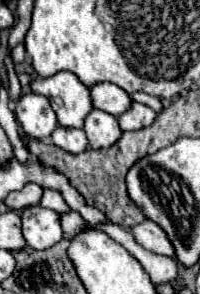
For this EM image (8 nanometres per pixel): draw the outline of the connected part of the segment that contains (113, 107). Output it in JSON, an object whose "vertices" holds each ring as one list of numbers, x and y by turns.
{"vertices":[[97,83,97,85,89,87,89,93,91,93,93,107,97,107,109,115,115,115,115,117,119,117,121,113,125,113,131,107,129,95,113,83]]}

